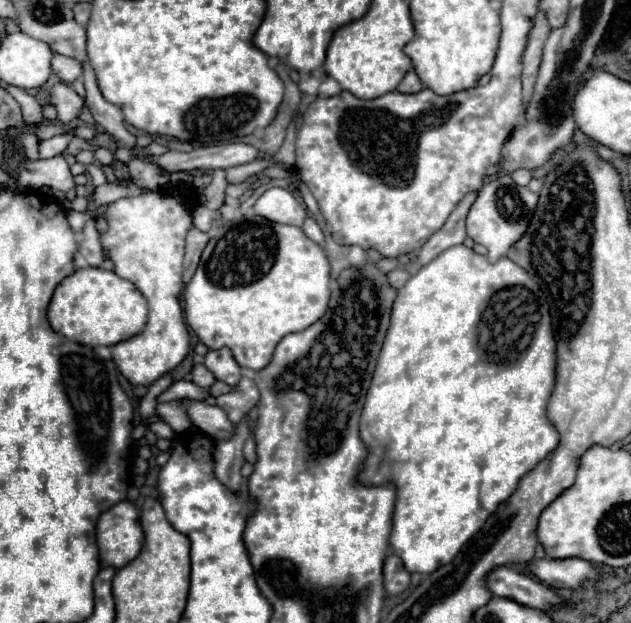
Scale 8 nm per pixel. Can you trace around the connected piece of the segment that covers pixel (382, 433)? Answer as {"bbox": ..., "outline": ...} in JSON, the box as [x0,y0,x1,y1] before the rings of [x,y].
{"bbox":[360,244,558,572],"outline":[[[464,244],[452,246],[436,256],[430,264],[422,266],[400,290],[392,308],[390,328],[386,332],[380,360],[376,362],[376,372],[372,376],[372,388],[368,388],[364,412],[360,418],[360,436],[370,448],[370,454],[360,472],[360,482],[364,484],[396,484],[396,508],[394,526],[390,536],[390,546],[404,560],[408,572],[434,572],[436,568],[452,562],[456,552],[470,540],[484,524],[484,520],[498,508],[500,502],[508,500],[518,486],[518,480],[528,474],[540,460],[544,460],[558,446],[558,432],[546,418],[546,404],[556,382],[556,340],[552,334],[552,318],[546,298],[540,294],[536,282],[512,262],[508,256],[498,262],[488,262],[486,256],[476,254]]]}

